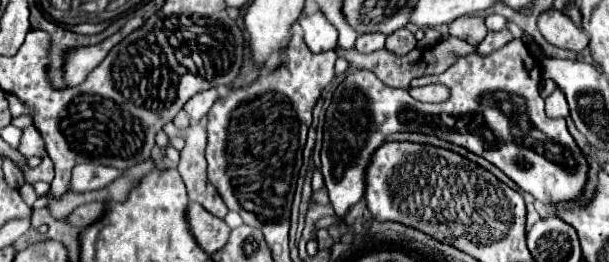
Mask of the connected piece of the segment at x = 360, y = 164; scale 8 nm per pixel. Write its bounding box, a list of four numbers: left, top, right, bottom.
[321,38,589,218]

